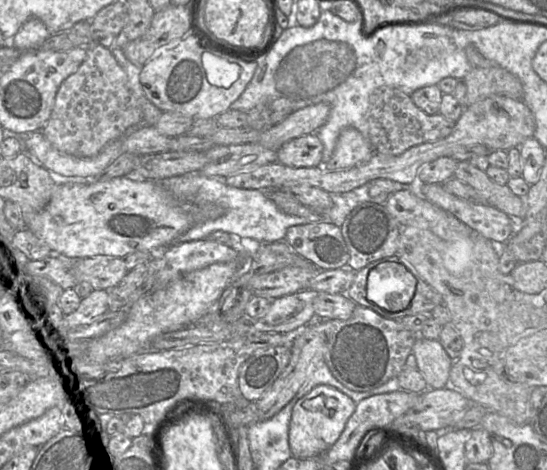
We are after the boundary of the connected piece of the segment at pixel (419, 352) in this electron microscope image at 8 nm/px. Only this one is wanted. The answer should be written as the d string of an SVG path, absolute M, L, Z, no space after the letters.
M417 337L411 352L417 361L417 370L423 375L428 389L442 389L449 384L453 360L438 340Z

